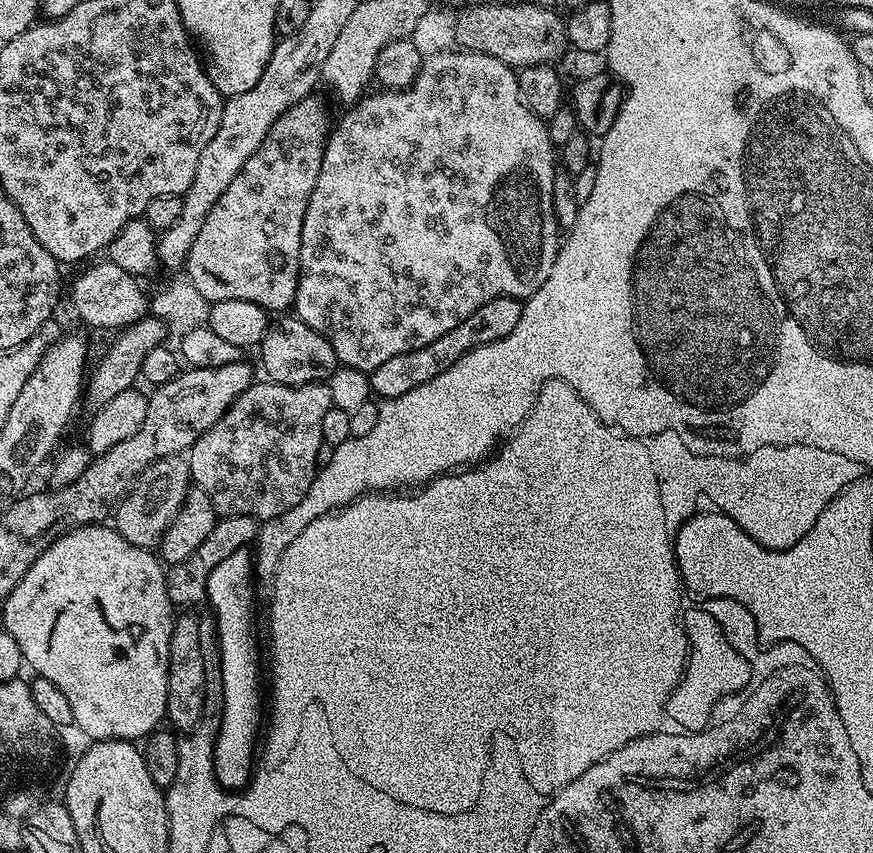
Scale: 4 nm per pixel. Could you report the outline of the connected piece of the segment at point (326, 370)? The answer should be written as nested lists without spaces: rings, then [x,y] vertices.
[[[284,314],[277,322],[269,323],[268,333],[261,338],[258,345],[260,364],[269,381],[282,386],[302,386],[303,384],[319,384],[331,380],[336,373],[338,361],[334,354],[334,346],[318,334],[318,330],[310,330],[306,322],[297,320],[295,315]]]

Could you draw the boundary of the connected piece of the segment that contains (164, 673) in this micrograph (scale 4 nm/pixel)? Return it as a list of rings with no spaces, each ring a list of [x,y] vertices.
[[[104,522],[87,524],[81,528],[71,528],[65,536],[59,536],[32,563],[30,570],[26,570],[26,574],[18,582],[18,586],[14,586],[11,594],[2,601],[2,608],[4,608],[3,631],[10,633],[14,642],[18,642],[18,650],[22,650],[25,665],[29,669],[32,667],[31,671],[35,675],[50,678],[50,682],[54,682],[54,686],[58,686],[58,690],[62,690],[62,694],[66,694],[66,699],[70,701],[70,710],[74,710],[74,725],[77,729],[81,728],[89,736],[87,738],[89,741],[131,740],[136,742],[141,738],[148,737],[151,732],[157,731],[161,727],[166,710],[166,678],[168,677],[174,606],[166,594],[165,565],[149,549],[139,548],[130,542],[126,542],[126,538],[122,538],[122,534],[118,534],[115,527]]]

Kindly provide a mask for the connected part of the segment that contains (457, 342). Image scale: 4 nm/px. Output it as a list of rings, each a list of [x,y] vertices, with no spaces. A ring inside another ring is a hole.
[[[515,296],[490,298],[486,306],[478,306],[478,310],[470,314],[470,318],[458,322],[454,330],[449,330],[447,334],[442,334],[442,338],[430,342],[430,346],[422,346],[406,354],[394,354],[394,358],[382,362],[382,366],[375,368],[368,376],[373,393],[380,400],[389,400],[390,398],[402,398],[402,394],[410,394],[410,390],[418,390],[418,386],[430,382],[430,378],[438,378],[438,374],[450,370],[454,362],[462,358],[462,354],[470,354],[478,346],[486,346],[490,342],[498,342],[506,338],[506,334],[510,334],[514,326],[518,326],[518,322],[524,320],[522,318],[524,306],[525,301]]]

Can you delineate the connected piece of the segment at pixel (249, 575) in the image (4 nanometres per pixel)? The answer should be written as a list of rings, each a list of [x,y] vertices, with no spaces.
[[[243,548],[233,552],[214,569],[207,579],[207,603],[211,605],[212,615],[216,619],[216,637],[219,642],[220,669],[222,686],[220,693],[222,710],[220,710],[219,734],[216,737],[214,752],[214,772],[219,784],[231,792],[240,792],[251,783],[254,771],[254,744],[260,726],[260,672],[258,670],[258,640],[256,638],[256,579],[254,560],[251,551]]]

